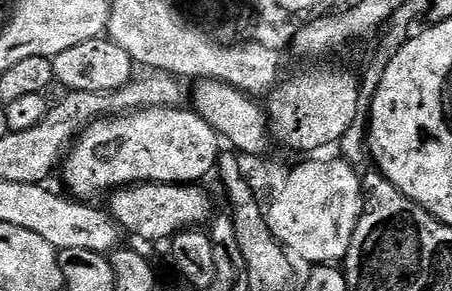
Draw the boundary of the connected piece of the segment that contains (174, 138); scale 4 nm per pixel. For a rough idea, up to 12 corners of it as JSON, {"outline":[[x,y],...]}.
{"outline":[[187,107],[96,121],[61,165],[84,203],[202,182],[221,138]]}

